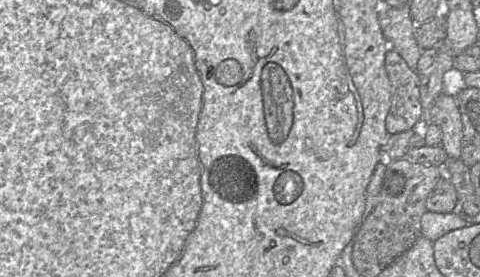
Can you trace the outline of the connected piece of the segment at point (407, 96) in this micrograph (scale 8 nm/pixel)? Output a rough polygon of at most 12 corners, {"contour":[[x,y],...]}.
{"contour":[[393,48],[386,130],[415,129],[422,117],[419,76]]}

